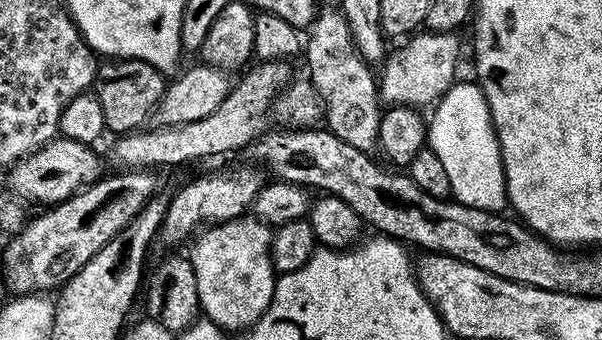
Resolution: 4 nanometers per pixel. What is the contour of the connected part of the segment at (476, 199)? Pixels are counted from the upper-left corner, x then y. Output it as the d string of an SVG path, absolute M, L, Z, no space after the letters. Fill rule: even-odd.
M472 81L463 82L447 91L439 105L432 111L434 114L433 118L431 114L429 122L427 146L442 161L444 170L448 173L448 179L451 180L452 197L456 201L462 206L501 214L509 206L501 141L497 138L491 108L480 85Z

